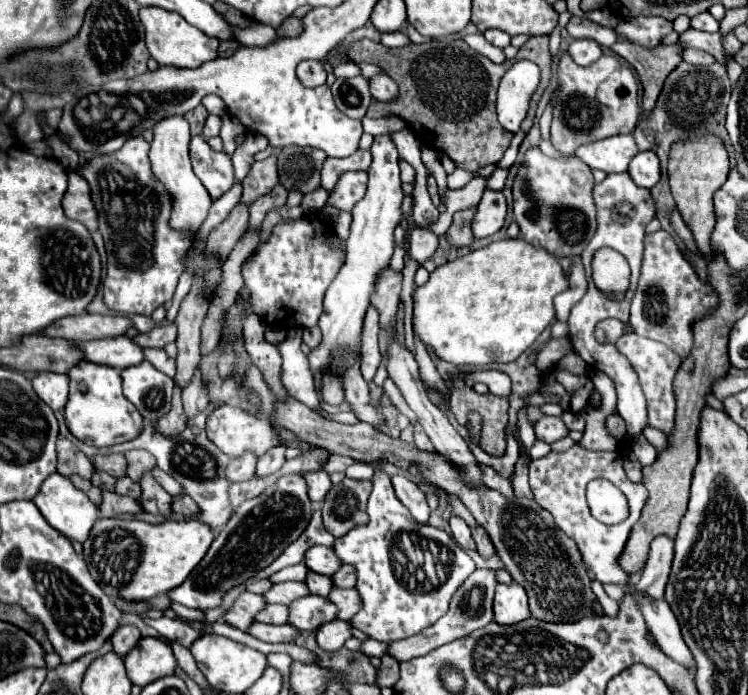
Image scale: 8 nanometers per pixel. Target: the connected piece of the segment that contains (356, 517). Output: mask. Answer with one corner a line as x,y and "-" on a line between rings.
351,480
335,484
323,502
323,526
335,536
347,534
355,526
367,524
367,498
371,480

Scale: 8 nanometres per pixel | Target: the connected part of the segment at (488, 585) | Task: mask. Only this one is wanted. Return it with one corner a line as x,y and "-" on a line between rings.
479,568
475,570
461,586
459,590
455,592
455,596
451,598
451,606
449,606
449,612
439,618
439,622
435,622
435,626
429,626
427,630
411,636
411,638
405,638
405,640
399,640
399,642
393,642
389,644
389,654
393,658
397,658
399,662
405,662
405,660
411,660
415,656
423,656
427,654
429,650
433,648
439,648
447,642
453,642
457,638
463,638
467,636
469,632
473,630
479,630
483,626
487,626
491,620
493,620
493,610
491,610
491,604
493,604
493,594
495,594
495,586
497,586
497,570
491,570
491,568

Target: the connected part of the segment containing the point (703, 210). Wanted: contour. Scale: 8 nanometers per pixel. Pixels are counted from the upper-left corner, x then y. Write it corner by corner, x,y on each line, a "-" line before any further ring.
699,138
693,142
677,142
671,148
669,154
669,186
671,186
671,194
675,198
677,210
683,218
683,222
687,224
687,228
693,234
695,246
699,250
699,254
703,254
705,258
711,258
711,230
715,228
715,212
713,212
713,194
723,186
723,182
727,180
729,174
729,156
725,146
713,138

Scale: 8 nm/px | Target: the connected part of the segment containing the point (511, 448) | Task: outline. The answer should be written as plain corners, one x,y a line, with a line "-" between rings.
507,432
507,450
505,450
505,454
501,458
483,452
478,445
472,442
469,442
468,445
479,463
493,466
506,479
509,479
514,474
515,465
519,458
519,446
517,446
517,440
513,438
511,432

